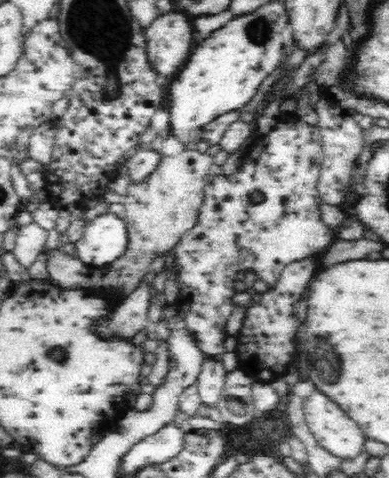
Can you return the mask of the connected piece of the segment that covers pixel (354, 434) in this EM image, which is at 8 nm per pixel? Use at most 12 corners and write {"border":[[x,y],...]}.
{"border":[[321,391],[304,400],[307,425],[341,459],[364,451],[355,421]]}

